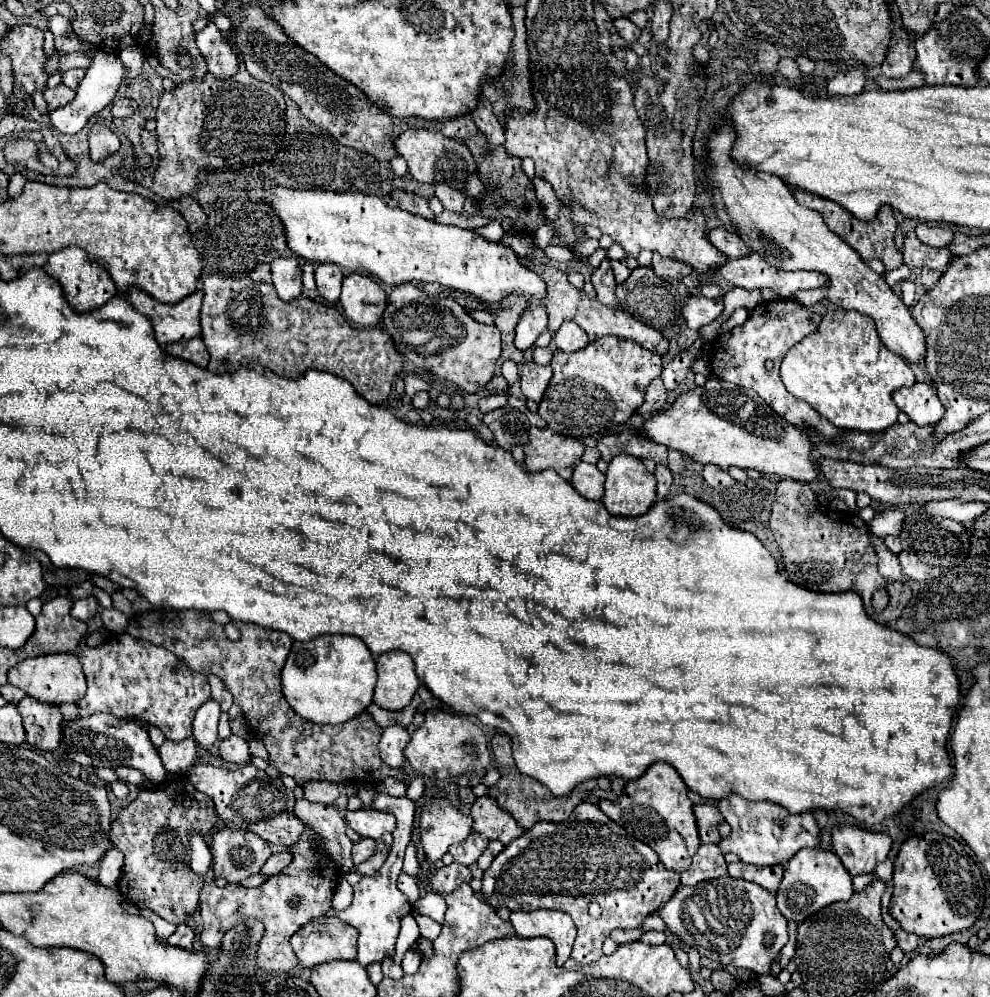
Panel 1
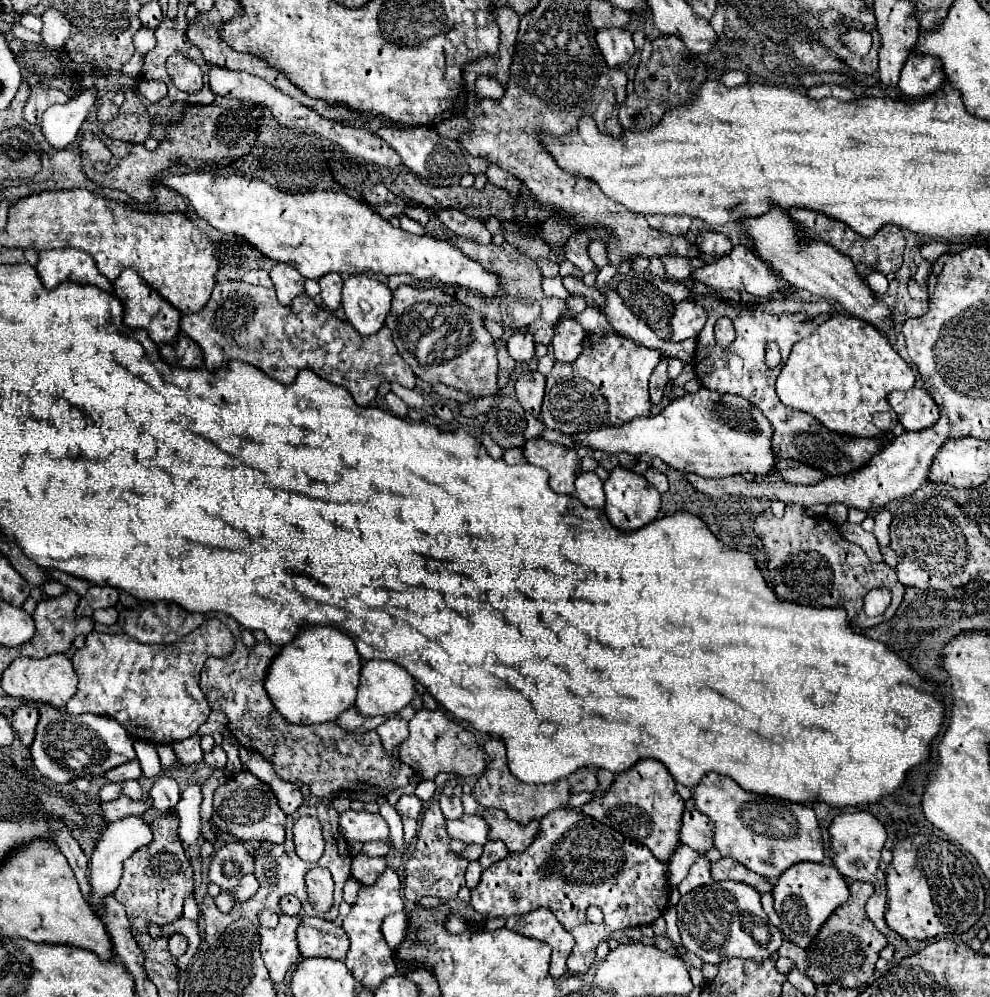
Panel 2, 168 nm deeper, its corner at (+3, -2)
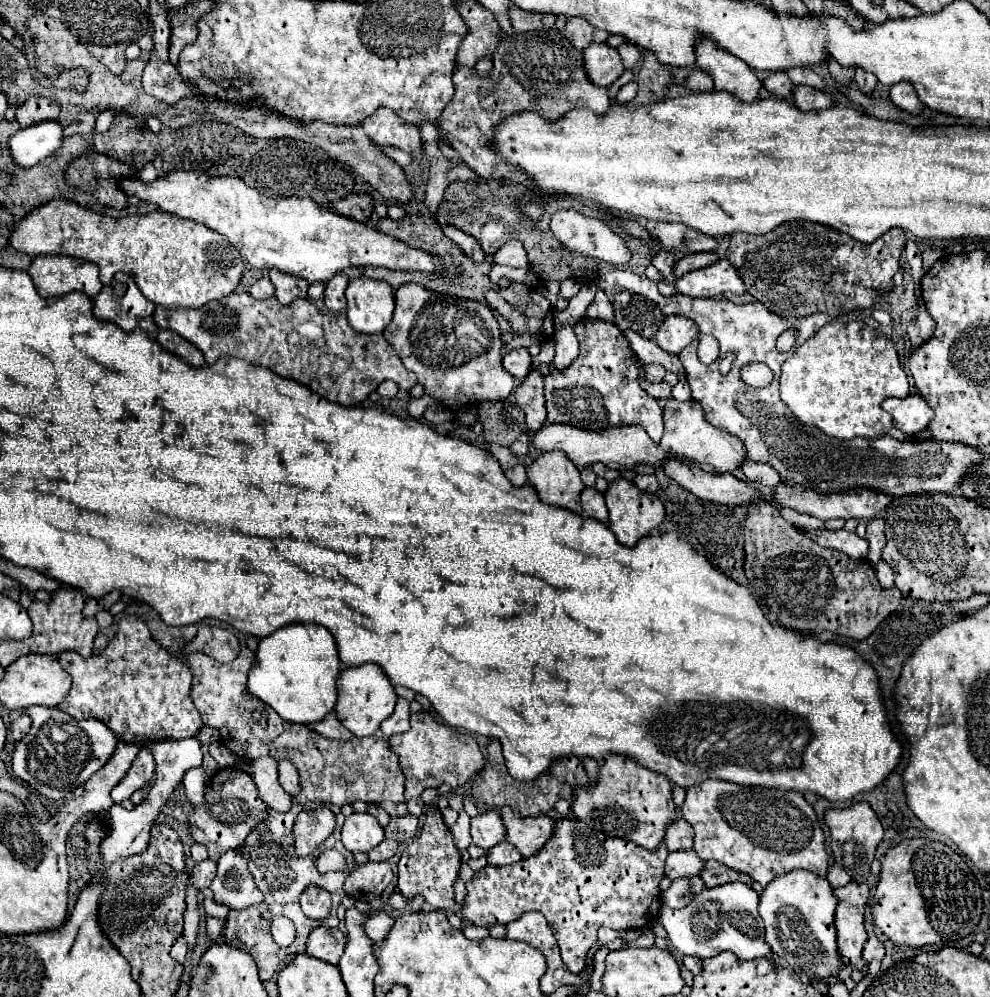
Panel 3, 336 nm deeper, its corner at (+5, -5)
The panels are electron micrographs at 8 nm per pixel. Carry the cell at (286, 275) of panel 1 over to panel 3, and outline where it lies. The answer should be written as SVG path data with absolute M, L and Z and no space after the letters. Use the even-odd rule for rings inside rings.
M270 269L270 281L276 287L276 299L284 305L290 305L298 297L308 299L308 281L306 279Z

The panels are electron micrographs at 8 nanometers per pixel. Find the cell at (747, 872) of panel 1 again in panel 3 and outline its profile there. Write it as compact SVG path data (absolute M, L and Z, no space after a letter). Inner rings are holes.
M706 861L704 863L704 869L700 871L700 879L704 881L706 889L718 887L718 885L724 885L724 883L730 883L730 881L740 881L740 883L752 885L752 879L748 875L732 871L732 869L724 867L722 863L716 863L716 861Z

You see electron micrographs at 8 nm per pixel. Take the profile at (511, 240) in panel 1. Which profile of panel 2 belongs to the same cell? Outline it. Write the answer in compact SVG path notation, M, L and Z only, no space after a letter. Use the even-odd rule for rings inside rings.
M456 208L440 210L438 218L450 232L454 232L458 236L466 236L478 244L490 244L492 242L492 234L486 230L486 226L480 220L466 216L464 212L460 212Z

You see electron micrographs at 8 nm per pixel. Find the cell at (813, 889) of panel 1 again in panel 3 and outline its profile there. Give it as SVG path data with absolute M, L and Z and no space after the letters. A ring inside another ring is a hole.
M790 871L772 879L772 883L768 883L760 893L758 905L766 931L766 945L780 961L788 963L790 967L810 971L822 981L836 977L838 971L846 967L836 945L836 903L838 899L834 897L830 883L808 871Z

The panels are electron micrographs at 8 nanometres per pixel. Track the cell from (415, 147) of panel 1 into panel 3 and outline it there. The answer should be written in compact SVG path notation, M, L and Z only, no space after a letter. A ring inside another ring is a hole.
M380 107L378 111L374 111L368 119L362 121L362 127L378 147L390 145L406 153L424 155L420 143L420 129L416 125L402 123L402 119L394 115L394 111L388 107Z

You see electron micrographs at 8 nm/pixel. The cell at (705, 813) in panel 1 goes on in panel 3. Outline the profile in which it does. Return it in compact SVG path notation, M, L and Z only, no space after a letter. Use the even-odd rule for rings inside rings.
M676 819L668 825L666 829L666 837L664 843L668 847L668 851L682 851L682 849L690 849L692 847L692 827L688 827L686 819Z

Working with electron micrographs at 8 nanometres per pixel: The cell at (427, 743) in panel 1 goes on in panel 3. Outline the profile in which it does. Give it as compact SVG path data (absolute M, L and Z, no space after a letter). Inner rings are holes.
M420 711L412 715L412 725L406 733L392 735L388 739L392 751L400 757L400 767L404 771L405 799L420 797L420 793L428 787L440 787L442 783L450 787L460 787L468 779L472 779L476 773L484 767L484 755L478 749L476 739L470 733L452 729L448 725L438 723L430 713Z

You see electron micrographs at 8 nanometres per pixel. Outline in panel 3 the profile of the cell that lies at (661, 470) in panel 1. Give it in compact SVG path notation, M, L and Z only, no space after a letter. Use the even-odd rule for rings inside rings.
M636 475L632 481L634 481L634 485L640 487L640 491L644 491L644 493L654 493L654 491L658 489L658 481L656 481L654 475Z

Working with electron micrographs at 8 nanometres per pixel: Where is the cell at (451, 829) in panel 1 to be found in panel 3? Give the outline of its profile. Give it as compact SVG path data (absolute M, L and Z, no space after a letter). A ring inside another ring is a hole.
M490 809L472 819L472 841L482 849L492 849L506 839L506 827L498 809Z

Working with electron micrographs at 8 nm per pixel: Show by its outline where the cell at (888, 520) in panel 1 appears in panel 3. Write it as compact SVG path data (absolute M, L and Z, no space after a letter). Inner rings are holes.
M872 519L868 523L868 533L866 533L866 541L870 545L870 551L880 551L886 543L884 537L884 521L882 519Z

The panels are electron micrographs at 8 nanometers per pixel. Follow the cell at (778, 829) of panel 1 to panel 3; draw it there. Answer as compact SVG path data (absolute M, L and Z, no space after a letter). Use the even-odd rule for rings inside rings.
M706 779L704 783L686 789L686 801L684 801L684 805L680 807L680 813L682 813L682 817L692 825L692 829L694 829L694 851L698 853L700 859L720 861L720 863L724 863L726 867L730 867L730 869L734 869L734 871L740 871L740 873L750 875L750 877L752 877L754 881L758 881L762 887L768 885L774 877L784 875L784 873L788 873L788 871L792 871L792 869L806 869L806 871L812 871L812 873L816 873L816 875L820 875L820 877L826 877L826 873L828 873L828 853L826 853L826 847L824 847L824 843L826 843L824 831L822 831L822 827L820 827L820 823L818 823L818 819L816 819L814 809L806 803L806 799L802 797L802 793L798 793L798 791L766 789L766 787L744 787L744 785L730 783L730 781Z

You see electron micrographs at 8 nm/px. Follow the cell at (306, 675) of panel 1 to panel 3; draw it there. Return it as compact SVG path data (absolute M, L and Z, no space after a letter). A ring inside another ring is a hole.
M292 623L260 641L256 663L248 675L248 691L270 705L282 719L308 725L334 711L340 665L336 641L326 627L318 623Z

